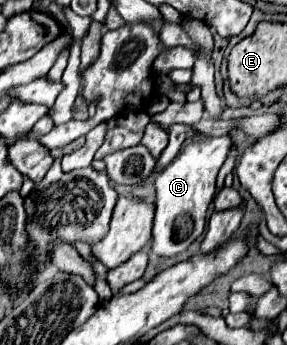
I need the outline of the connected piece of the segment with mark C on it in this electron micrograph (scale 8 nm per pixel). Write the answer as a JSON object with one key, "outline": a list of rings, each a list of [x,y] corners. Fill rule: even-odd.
{"outline":[[[231,136],[211,138],[207,142],[203,142],[203,140],[193,142],[193,144],[185,146],[185,150],[165,170],[161,170],[157,174],[157,178],[155,178],[157,212],[155,212],[155,226],[153,226],[153,240],[151,240],[153,254],[157,254],[161,258],[177,256],[179,252],[187,250],[191,246],[191,242],[203,234],[205,220],[207,220],[207,208],[215,194],[215,178],[227,158],[231,142],[233,142]],[[185,216],[191,218],[191,230],[177,232],[181,228],[177,224]]]}

